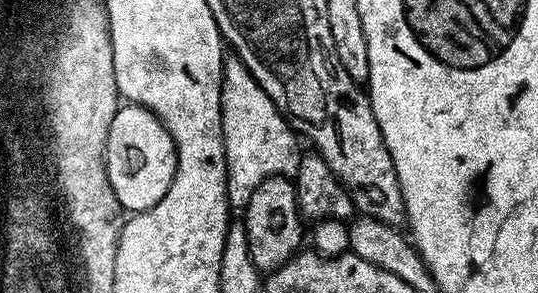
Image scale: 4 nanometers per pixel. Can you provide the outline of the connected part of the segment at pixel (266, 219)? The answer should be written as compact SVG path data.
M277 176L262 180L248 205L243 207L242 223L249 242L252 264L260 272L271 272L287 262L300 246L300 204L296 199L296 184L291 177Z

